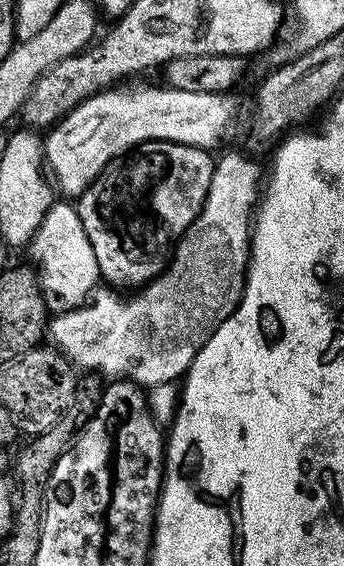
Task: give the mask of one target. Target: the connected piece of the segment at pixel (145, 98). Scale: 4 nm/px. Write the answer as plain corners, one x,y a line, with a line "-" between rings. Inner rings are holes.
110,89
80,102
45,134
45,164
54,172
52,181
77,199
106,170
111,161
146,141
171,141
214,151
238,121
238,101
233,92
164,89

